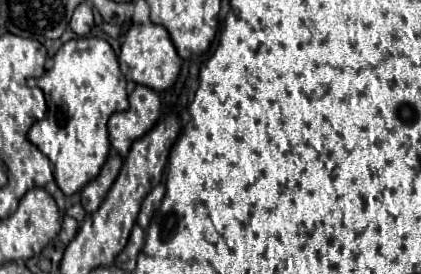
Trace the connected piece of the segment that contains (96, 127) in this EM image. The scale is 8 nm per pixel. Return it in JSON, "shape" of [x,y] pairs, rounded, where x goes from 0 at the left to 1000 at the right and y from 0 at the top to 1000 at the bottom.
{"shape":[[[183,135],[145,164],[145,179],[126,208],[126,245],[88,296],[88,310],[107,339],[112,369],[112,412],[107,434],[88,442],[74,471],[64,507],[97,551],[107,558],[121,595],[126,595],[126,639],[131,668],[154,712],[183,704],[202,668],[221,661],[259,558],[259,493],[254,493],[254,442],[273,405],[302,405],[306,369],[302,369],[302,325],[297,325],[297,281],[287,274],[278,208],[264,179],[264,164],[240,142],[240,135]]]}

